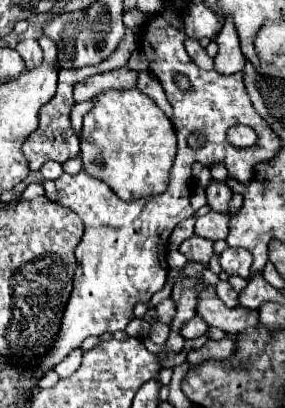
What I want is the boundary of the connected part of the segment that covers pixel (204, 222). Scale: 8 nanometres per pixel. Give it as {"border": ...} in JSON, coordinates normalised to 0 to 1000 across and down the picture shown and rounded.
{"border":[[[737,517],[730,527],[688,537],[681,571],[716,581],[716,586],[737,586],[737,591],[793,586],[793,576],[800,576],[800,532],[807,527],[779,527],[779,522]]]}

